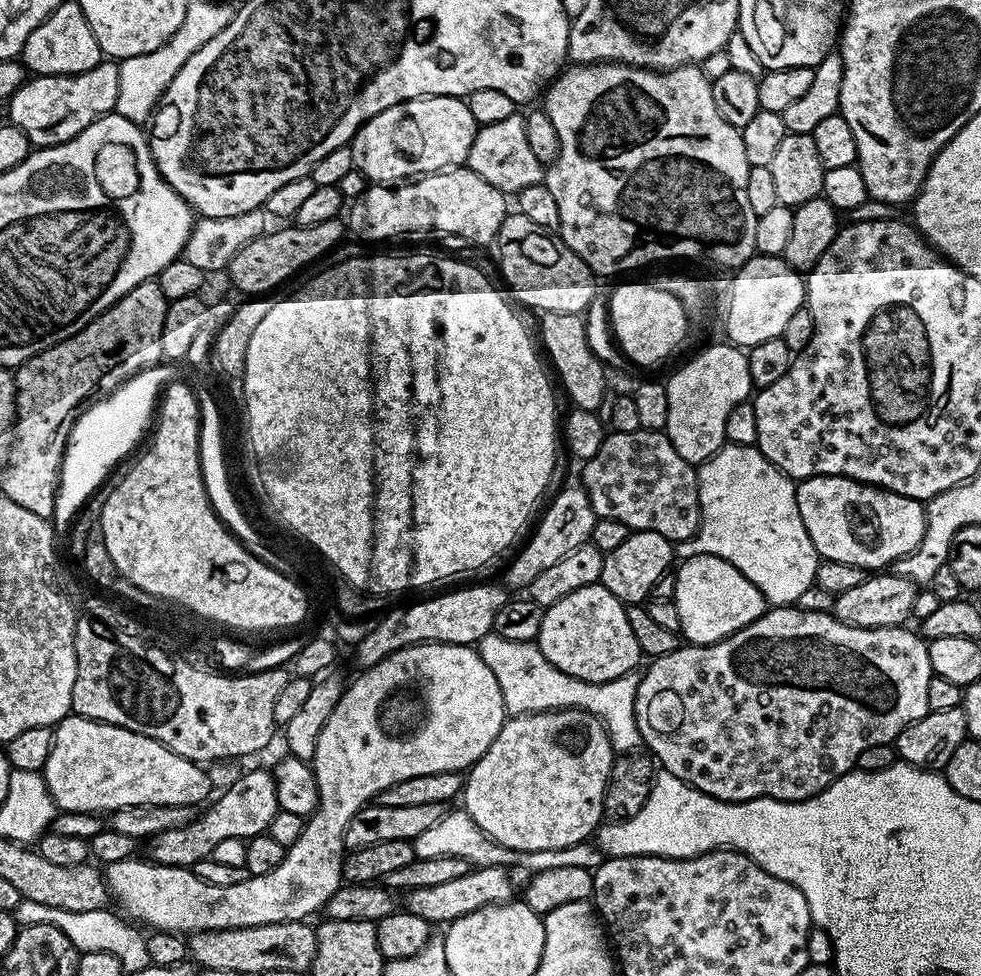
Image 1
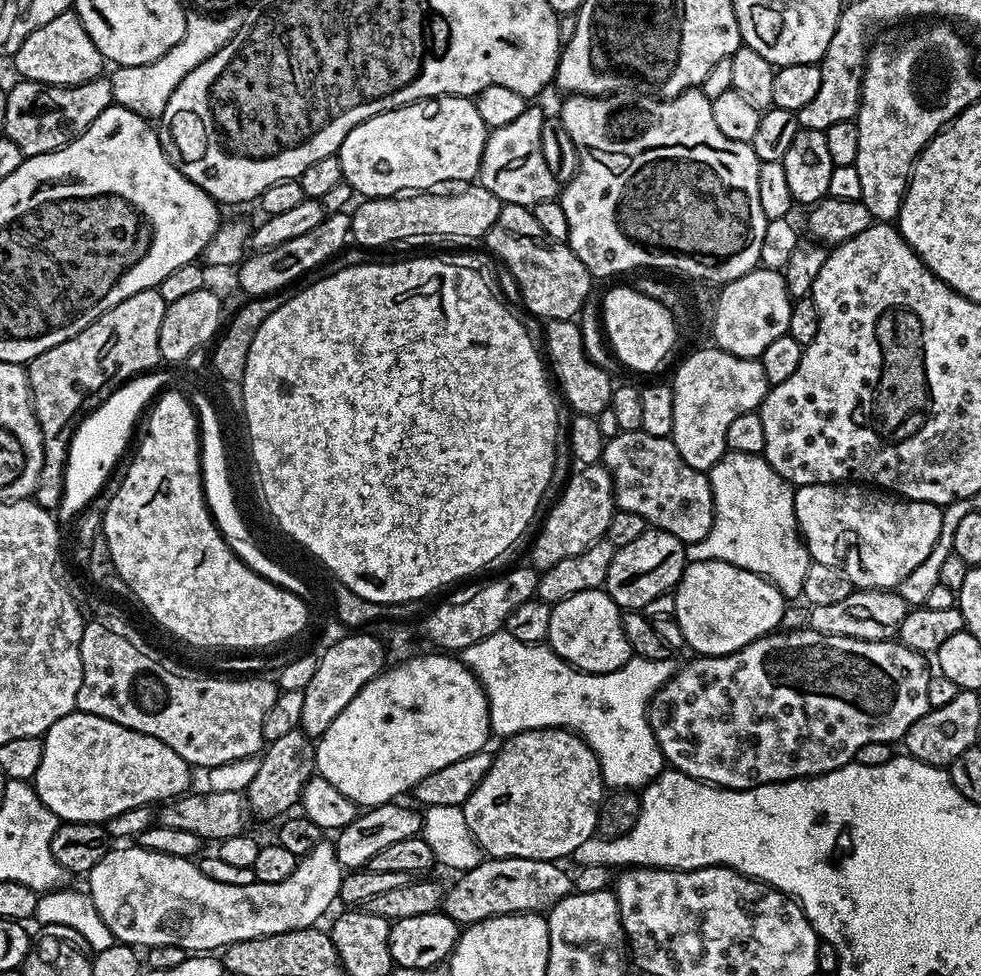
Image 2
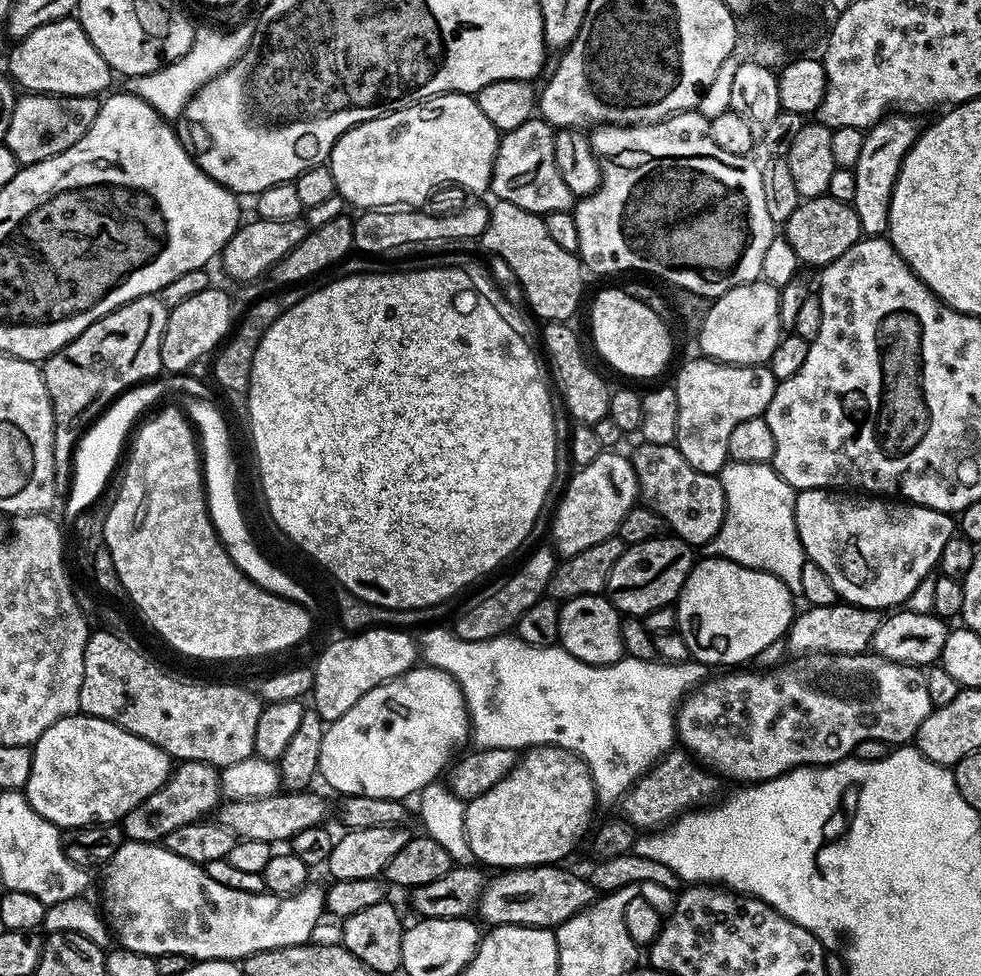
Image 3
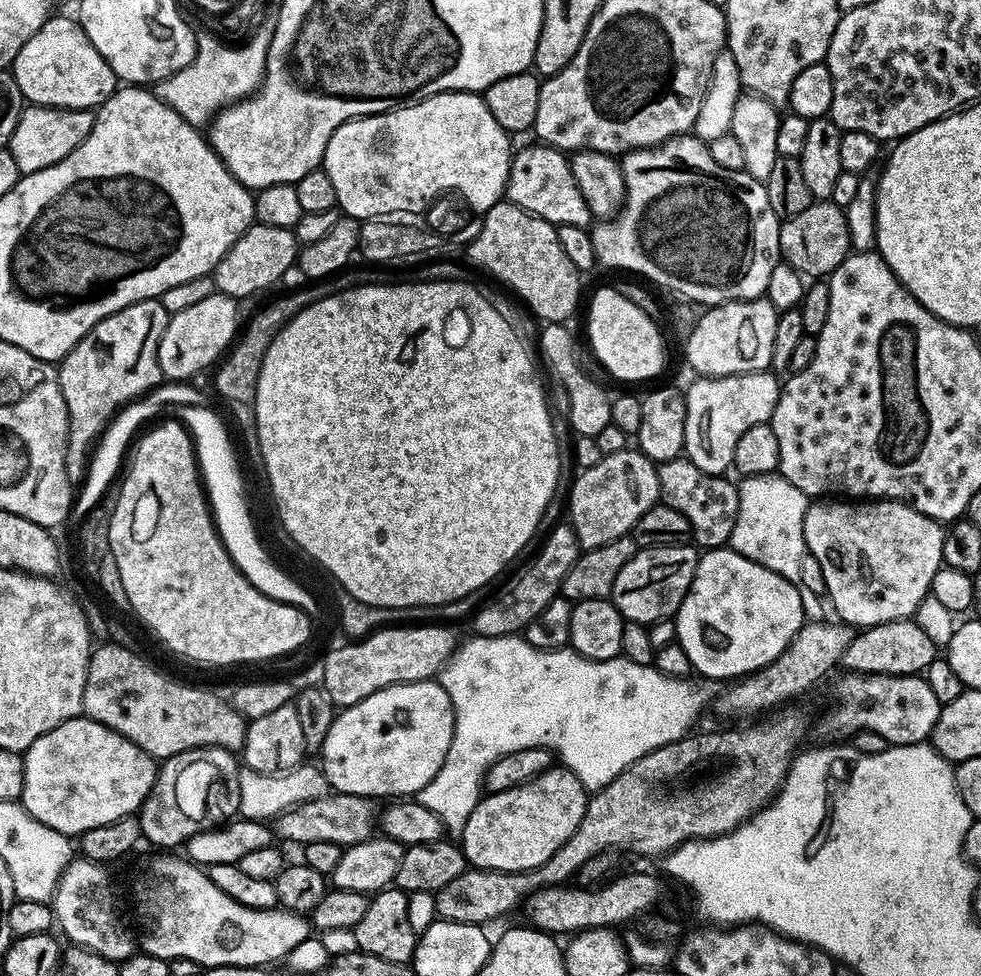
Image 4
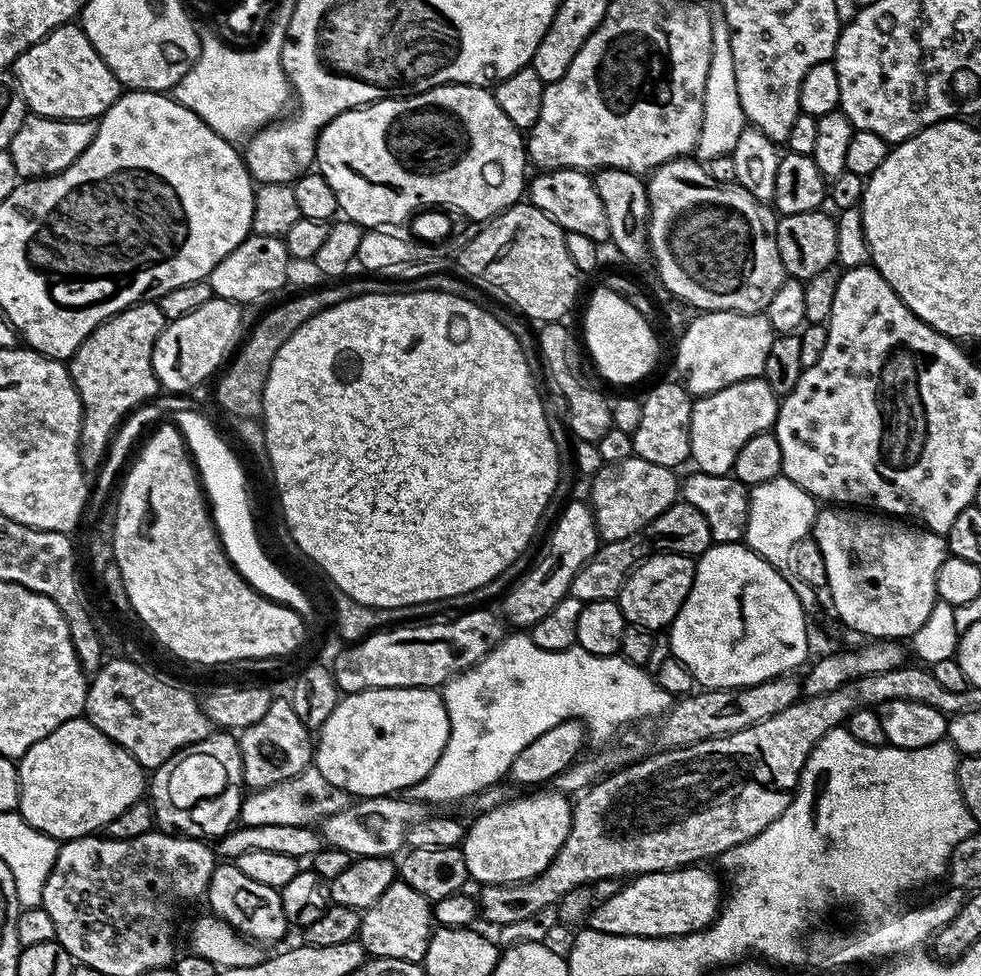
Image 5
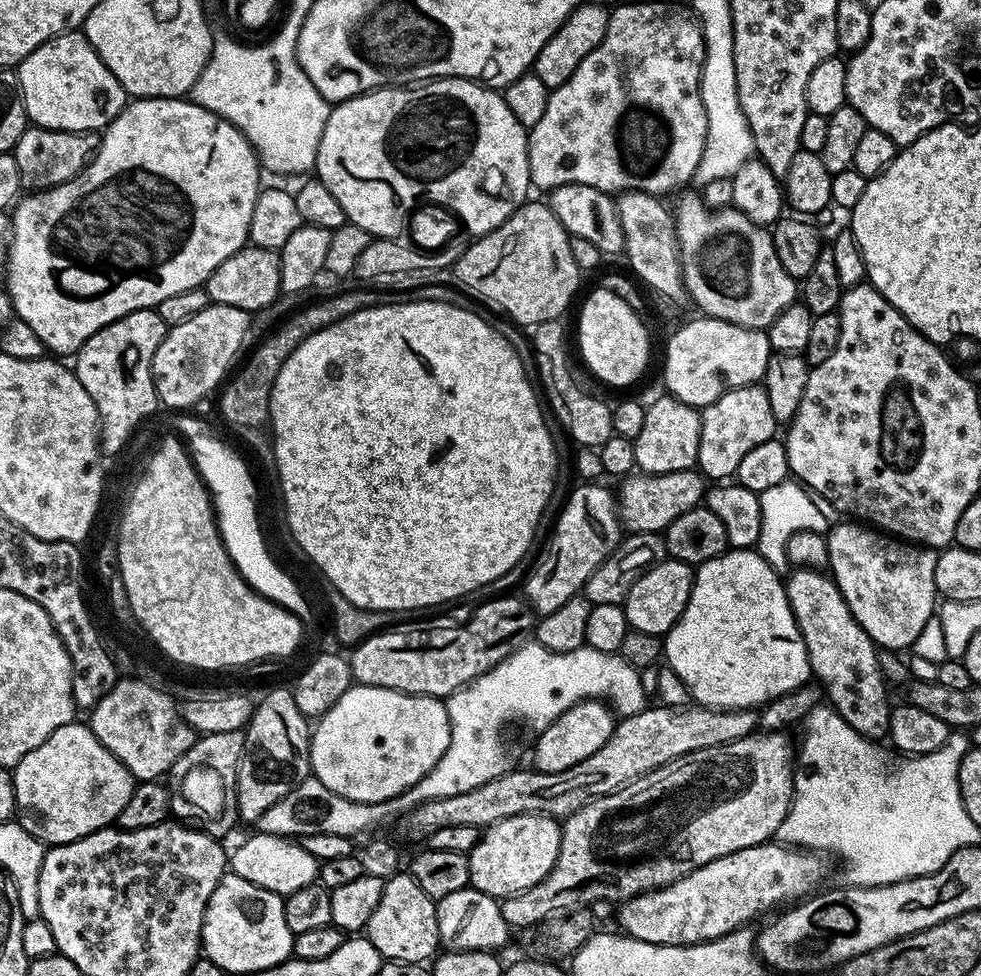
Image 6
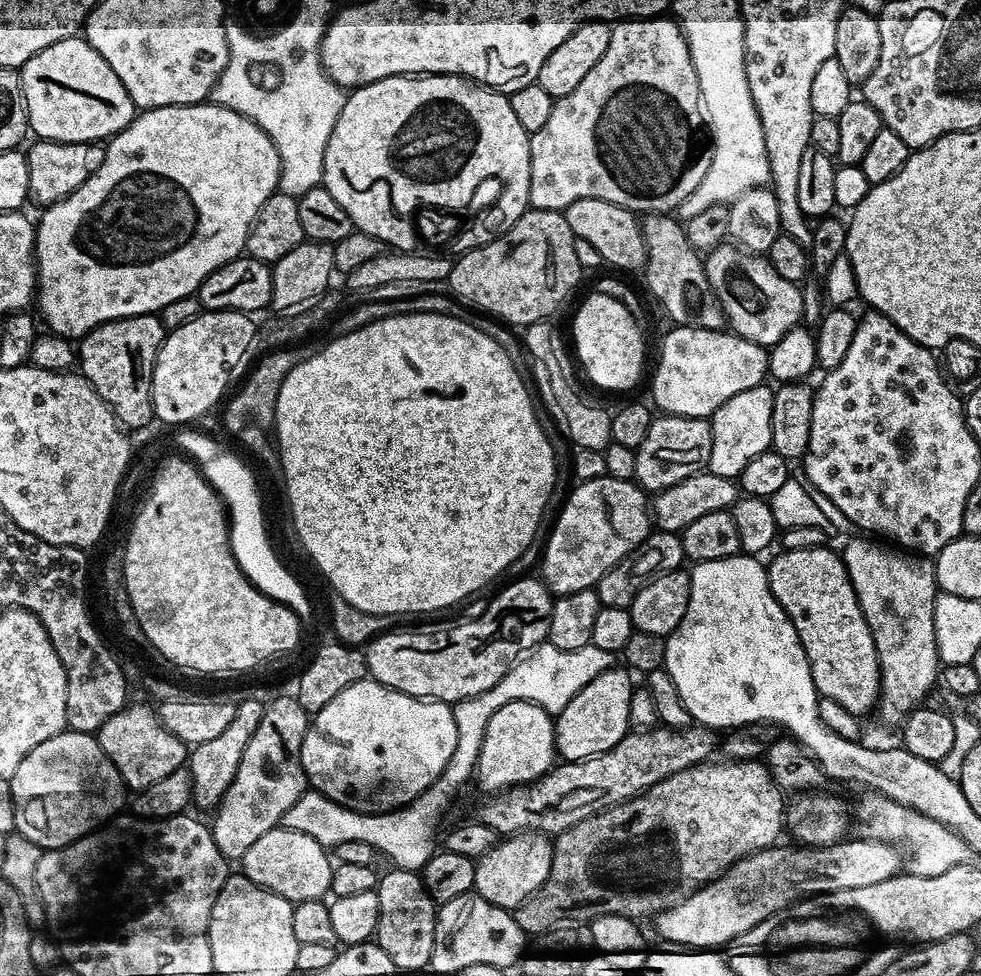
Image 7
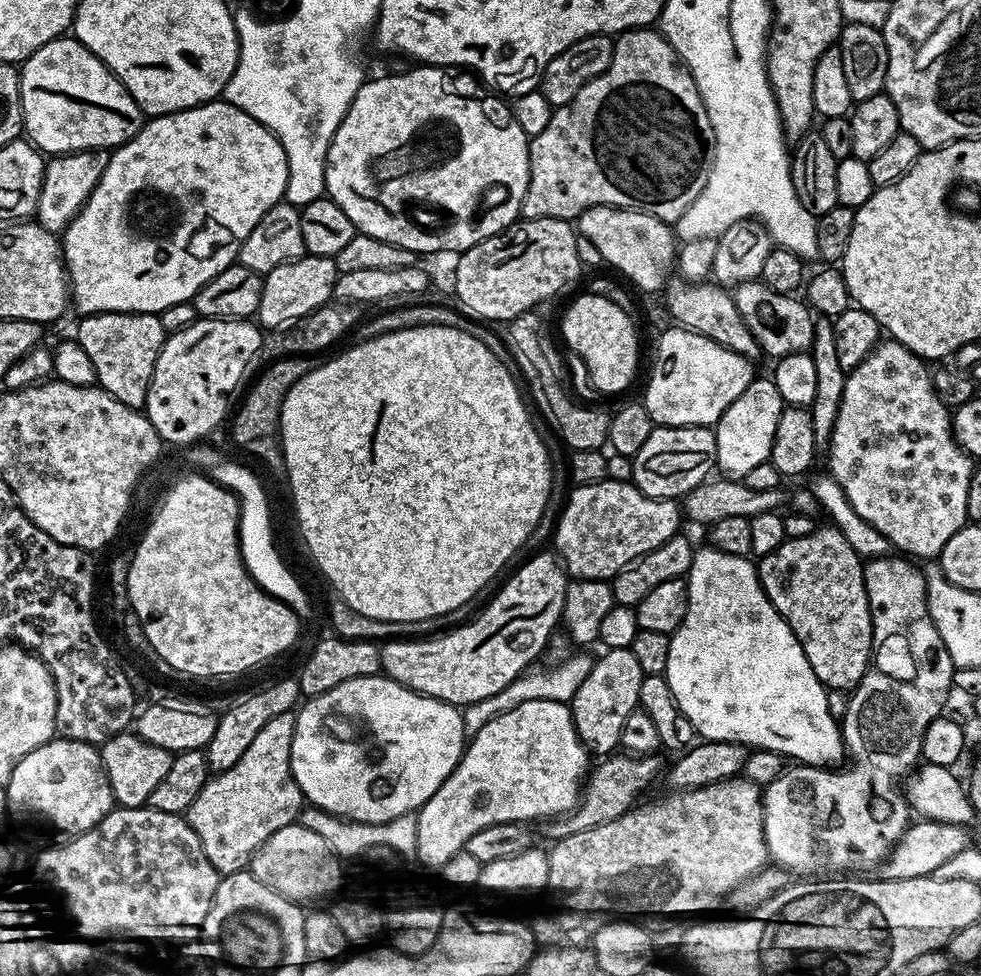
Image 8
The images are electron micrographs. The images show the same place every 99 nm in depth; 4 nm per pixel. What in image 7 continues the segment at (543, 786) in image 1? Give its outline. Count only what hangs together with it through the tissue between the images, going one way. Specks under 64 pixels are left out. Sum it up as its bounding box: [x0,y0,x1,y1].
[476,832,553,909]

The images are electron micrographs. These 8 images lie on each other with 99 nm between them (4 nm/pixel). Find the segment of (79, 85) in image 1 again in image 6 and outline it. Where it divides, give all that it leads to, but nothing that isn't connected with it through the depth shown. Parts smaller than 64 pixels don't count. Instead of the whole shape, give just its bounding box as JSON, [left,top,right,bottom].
[10,126,100,190]

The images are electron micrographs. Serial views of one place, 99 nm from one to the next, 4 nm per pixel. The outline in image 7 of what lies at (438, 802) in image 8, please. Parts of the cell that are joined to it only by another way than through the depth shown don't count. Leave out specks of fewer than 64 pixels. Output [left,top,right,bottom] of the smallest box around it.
[474,700,557,793]

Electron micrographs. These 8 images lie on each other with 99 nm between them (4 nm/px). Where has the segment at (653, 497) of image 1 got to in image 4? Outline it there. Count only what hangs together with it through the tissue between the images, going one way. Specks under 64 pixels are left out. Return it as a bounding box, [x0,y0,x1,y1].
[656,458,740,549]

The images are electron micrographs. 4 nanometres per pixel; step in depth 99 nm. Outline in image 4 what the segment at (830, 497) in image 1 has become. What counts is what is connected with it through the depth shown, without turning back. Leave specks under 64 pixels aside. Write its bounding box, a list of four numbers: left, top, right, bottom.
[804,498,945,630]

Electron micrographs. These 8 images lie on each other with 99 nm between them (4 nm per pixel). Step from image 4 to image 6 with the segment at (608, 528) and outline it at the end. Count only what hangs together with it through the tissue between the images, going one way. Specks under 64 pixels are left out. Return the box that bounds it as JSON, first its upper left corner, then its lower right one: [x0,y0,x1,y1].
[618,468,706,533]

